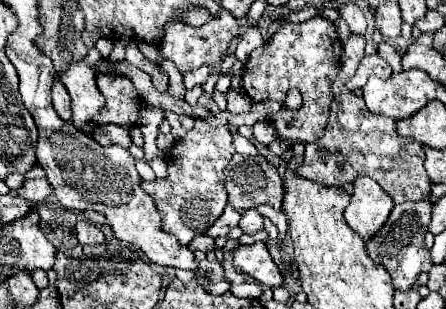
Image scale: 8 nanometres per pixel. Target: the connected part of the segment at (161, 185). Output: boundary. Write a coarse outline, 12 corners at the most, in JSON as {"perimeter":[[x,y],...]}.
{"perimeter":[[232,124],[194,128],[142,182],[162,230],[188,246],[228,204]]}

